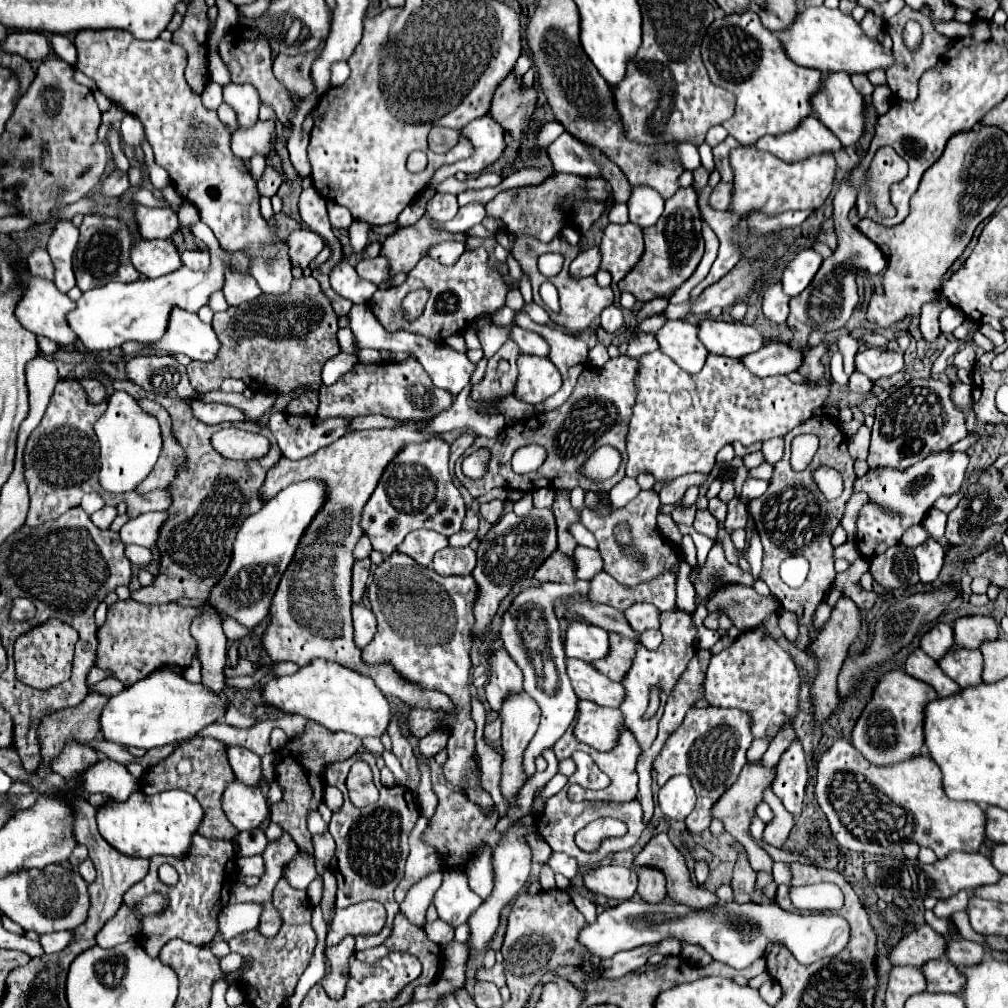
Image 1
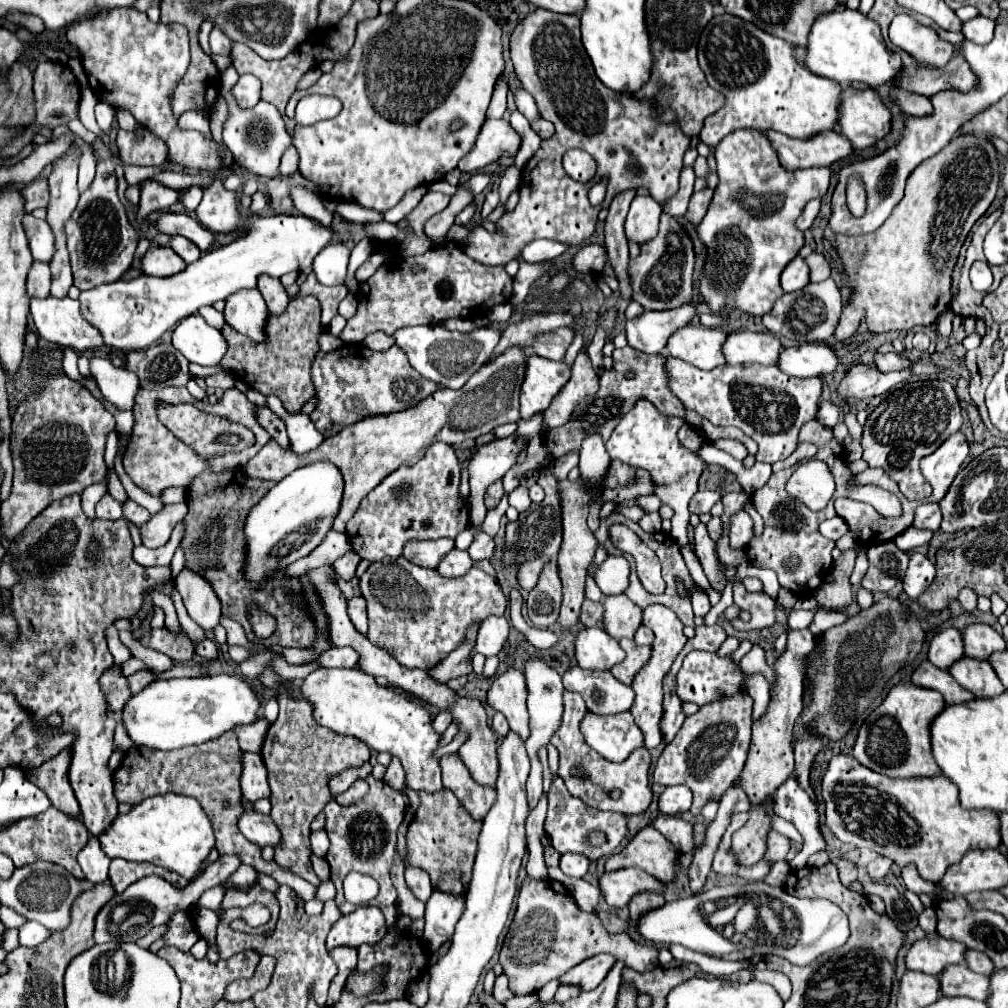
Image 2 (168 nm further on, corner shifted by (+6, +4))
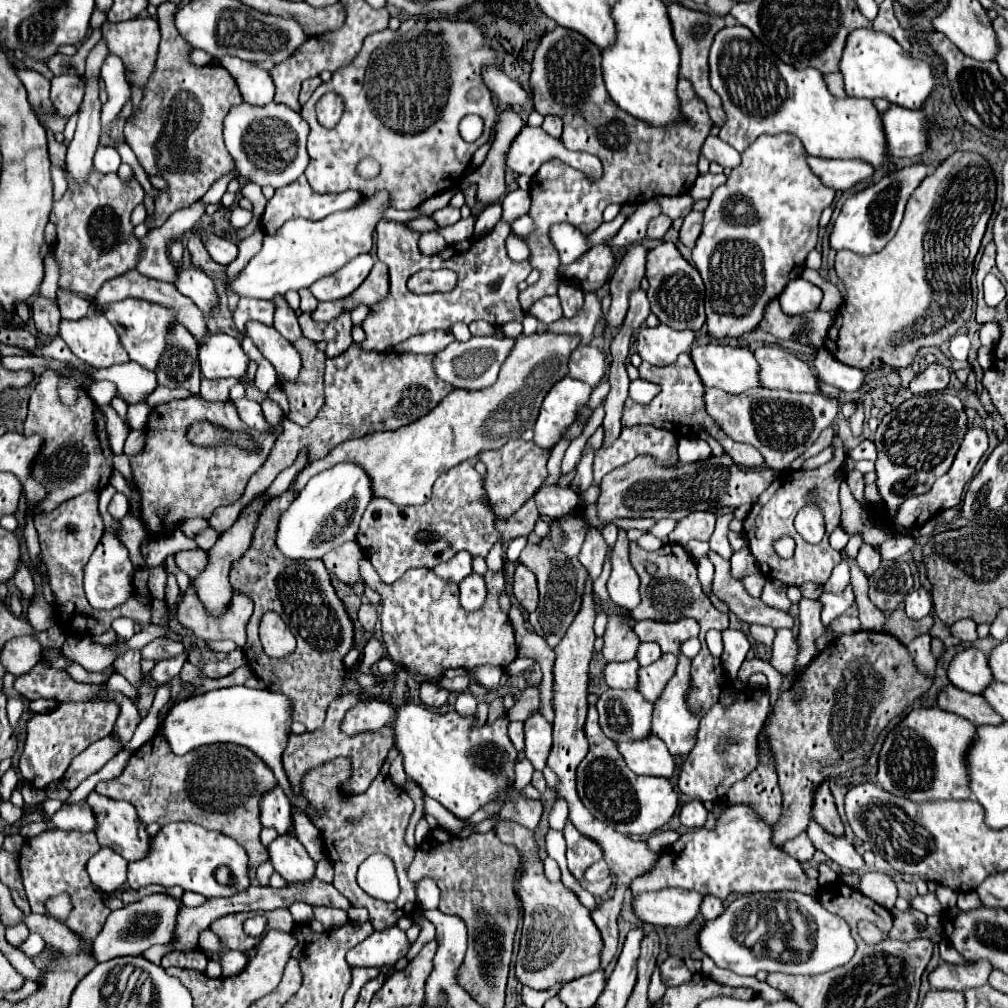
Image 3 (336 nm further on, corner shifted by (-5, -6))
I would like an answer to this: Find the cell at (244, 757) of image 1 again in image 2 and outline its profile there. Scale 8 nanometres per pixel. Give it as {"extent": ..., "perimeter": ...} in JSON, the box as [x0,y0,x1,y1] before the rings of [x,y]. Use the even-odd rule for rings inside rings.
{"extent":[241,754,271,804],"perimeter":[[[243,754],[241,788],[243,788],[243,798],[251,804],[271,796],[267,782],[267,768],[261,760],[261,754]]]}

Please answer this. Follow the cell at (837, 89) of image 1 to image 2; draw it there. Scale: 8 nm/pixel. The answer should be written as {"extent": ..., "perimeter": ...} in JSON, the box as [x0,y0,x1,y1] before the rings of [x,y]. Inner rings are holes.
{"extent":[839,88,891,148],"perimeter":[[[845,88],[839,110],[839,132],[851,140],[853,148],[869,148],[891,132],[891,110],[883,104],[883,100],[873,88],[867,90]]]}

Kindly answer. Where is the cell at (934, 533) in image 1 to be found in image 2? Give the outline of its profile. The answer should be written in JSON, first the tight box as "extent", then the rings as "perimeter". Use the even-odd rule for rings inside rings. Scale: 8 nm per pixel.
{"extent":[893,528,933,550],"perimeter":[[[907,528],[905,532],[901,532],[893,542],[901,548],[901,550],[913,550],[919,546],[925,546],[931,540],[933,532],[929,530],[915,530],[915,528]]]}

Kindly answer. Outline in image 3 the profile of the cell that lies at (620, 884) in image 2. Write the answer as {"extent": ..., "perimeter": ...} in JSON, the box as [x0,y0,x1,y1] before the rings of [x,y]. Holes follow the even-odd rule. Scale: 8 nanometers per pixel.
{"extent":[632,888,702,926],"perimeter":[[[664,888],[632,896],[636,918],[656,926],[686,926],[700,910],[702,894],[682,888]]]}

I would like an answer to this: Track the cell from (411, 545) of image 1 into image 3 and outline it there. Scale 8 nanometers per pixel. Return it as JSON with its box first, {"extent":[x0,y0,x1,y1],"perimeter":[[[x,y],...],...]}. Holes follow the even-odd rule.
{"extent":[432,552,472,582],"perimeter":[[[460,552],[448,562],[440,562],[440,566],[432,568],[438,578],[444,578],[448,582],[460,582],[464,576],[472,572],[472,554]]]}

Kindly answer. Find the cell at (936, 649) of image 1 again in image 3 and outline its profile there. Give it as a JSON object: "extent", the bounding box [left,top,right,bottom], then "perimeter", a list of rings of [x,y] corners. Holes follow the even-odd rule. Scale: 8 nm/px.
{"extent":[948,648,992,694],"perimeter":[[[966,648],[954,654],[948,666],[950,682],[970,694],[982,694],[982,690],[992,682],[992,672],[988,668],[988,658],[978,648]]]}

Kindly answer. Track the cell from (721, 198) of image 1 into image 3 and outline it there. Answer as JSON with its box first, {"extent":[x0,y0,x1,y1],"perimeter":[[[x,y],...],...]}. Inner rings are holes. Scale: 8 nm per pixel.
{"extent":[680,212,704,246],"perimeter":[[[690,212],[686,218],[684,218],[684,224],[680,228],[680,240],[686,244],[686,246],[694,246],[696,244],[696,238],[700,236],[700,226],[702,226],[702,220],[704,220],[704,212]]]}

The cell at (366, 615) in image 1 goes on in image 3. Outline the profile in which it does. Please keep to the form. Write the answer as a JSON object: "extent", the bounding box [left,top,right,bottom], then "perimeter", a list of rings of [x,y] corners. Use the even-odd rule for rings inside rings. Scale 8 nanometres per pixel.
{"extent":[358,604,376,634],"perimeter":[[[362,604],[360,606],[360,612],[358,612],[358,620],[360,620],[360,624],[362,624],[362,628],[368,632],[368,634],[372,634],[374,632],[374,626],[376,626],[376,608],[372,606],[372,604]]]}

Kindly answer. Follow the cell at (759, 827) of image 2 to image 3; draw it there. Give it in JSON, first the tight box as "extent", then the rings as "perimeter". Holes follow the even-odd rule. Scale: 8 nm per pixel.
{"extent":[766,630,932,846],"perimeter":[[[860,630],[856,634],[840,636],[834,642],[830,642],[812,660],[804,678],[798,684],[804,686],[802,700],[794,702],[792,692],[782,692],[774,708],[774,718],[766,730],[768,742],[776,756],[776,772],[782,790],[782,816],[772,826],[772,842],[776,842],[778,846],[782,846],[786,840],[796,838],[800,832],[806,830],[810,820],[814,788],[824,778],[862,766],[868,760],[880,730],[892,718],[902,714],[902,710],[910,706],[918,696],[922,696],[930,688],[932,678],[918,670],[914,658],[906,650],[906,644],[902,644],[896,636],[888,632]]]}

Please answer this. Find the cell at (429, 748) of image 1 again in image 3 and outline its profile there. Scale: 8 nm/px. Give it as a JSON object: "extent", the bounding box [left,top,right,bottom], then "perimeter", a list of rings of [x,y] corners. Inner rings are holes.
{"extent":[454,692,476,718],"perimeter":[[[462,692],[462,694],[458,696],[454,708],[456,708],[456,712],[458,712],[460,716],[470,718],[470,716],[476,714],[476,700],[474,700],[474,696],[472,696],[470,692]]]}

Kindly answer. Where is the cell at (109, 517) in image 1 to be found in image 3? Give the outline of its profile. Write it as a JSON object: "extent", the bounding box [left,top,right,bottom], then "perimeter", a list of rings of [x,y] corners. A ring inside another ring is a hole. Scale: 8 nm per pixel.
{"extent":[108,492,128,520],"perimeter":[[[116,492],[114,498],[112,498],[112,502],[110,502],[110,506],[108,506],[108,512],[110,512],[116,520],[124,518],[124,514],[128,514],[128,498],[126,498],[124,494]]]}

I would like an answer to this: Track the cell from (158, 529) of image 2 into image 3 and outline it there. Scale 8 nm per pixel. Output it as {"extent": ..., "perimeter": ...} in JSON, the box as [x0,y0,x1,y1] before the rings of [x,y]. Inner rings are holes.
{"extent":[174,550,206,578],"perimeter":[[[194,550],[194,552],[176,552],[174,554],[176,566],[186,572],[190,578],[194,578],[200,570],[206,566],[206,552],[204,550]]]}

